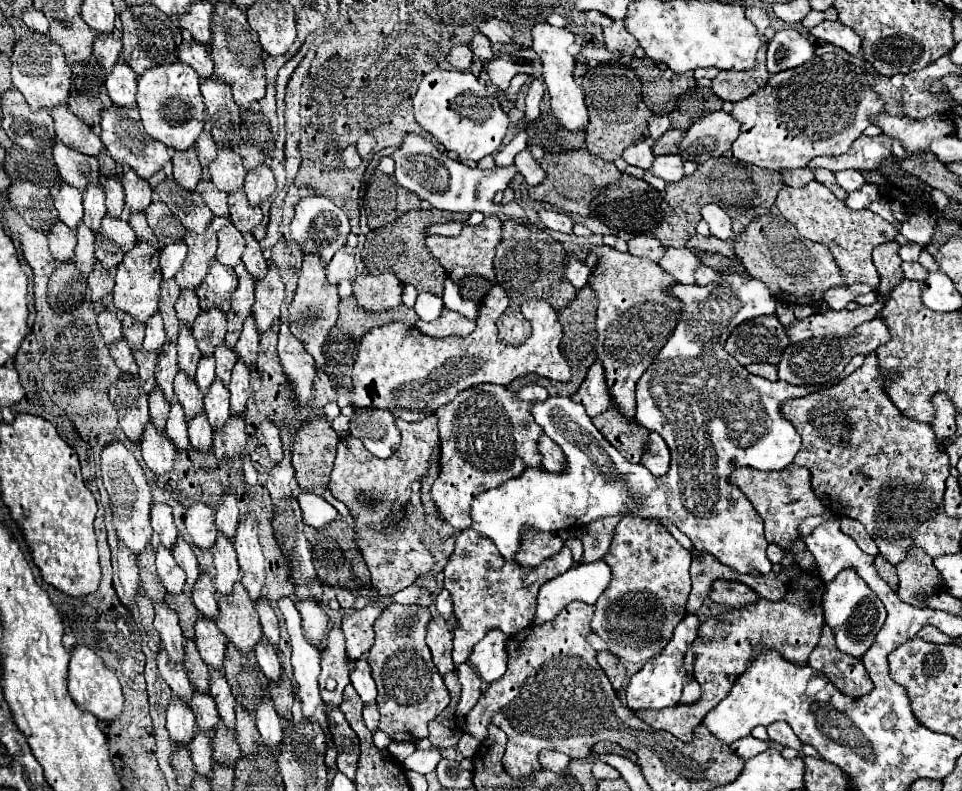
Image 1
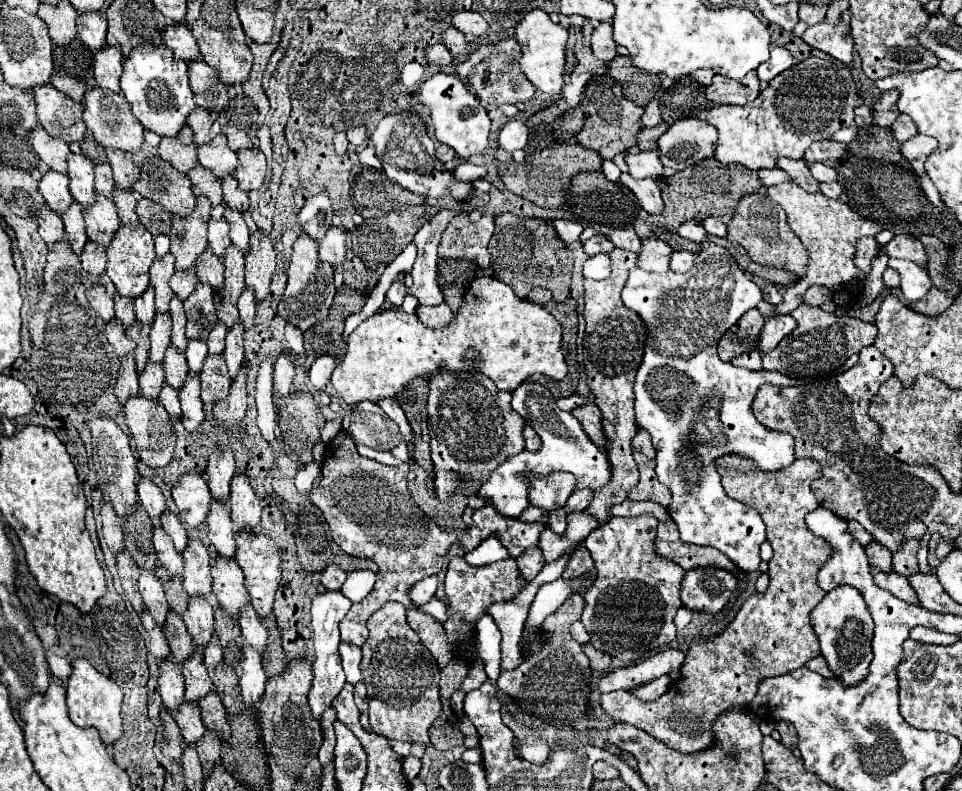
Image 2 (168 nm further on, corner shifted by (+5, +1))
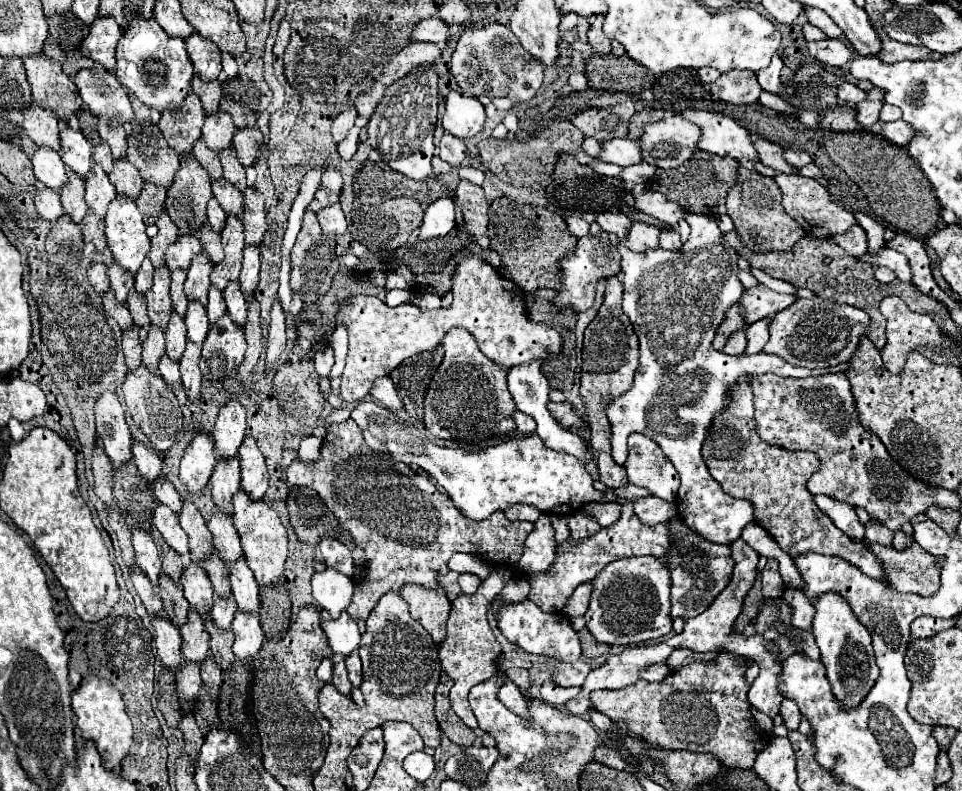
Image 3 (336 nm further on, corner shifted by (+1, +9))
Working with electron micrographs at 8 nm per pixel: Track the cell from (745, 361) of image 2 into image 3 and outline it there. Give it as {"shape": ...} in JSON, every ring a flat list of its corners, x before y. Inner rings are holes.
{"shape":[[738,331,738,333,730,335,730,339,726,341,722,353,726,353,726,355,742,355,744,349,746,349,746,335,744,335,744,331]]}

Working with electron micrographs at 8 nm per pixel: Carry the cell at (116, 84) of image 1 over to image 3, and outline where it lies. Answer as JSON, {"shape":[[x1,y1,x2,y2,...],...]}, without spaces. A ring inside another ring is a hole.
{"shape":[[96,17,88,29,86,39,82,41,82,53,112,71,116,65,116,43,122,37,118,23,112,17]]}

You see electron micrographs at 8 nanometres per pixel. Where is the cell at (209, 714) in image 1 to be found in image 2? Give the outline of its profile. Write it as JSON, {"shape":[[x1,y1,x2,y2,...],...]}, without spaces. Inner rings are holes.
{"shape":[[194,651,190,661,182,665,182,675,186,683,186,701,198,703,202,697,206,697,212,691,212,679,202,663,202,655]]}

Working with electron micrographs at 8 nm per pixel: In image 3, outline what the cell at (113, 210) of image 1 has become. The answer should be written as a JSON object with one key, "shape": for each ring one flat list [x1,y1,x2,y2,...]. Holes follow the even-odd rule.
{"shape":[[104,141,92,147,92,159,94,159,98,165,102,165,102,169,106,169,106,173,108,173,108,171,112,169,112,165,114,165,110,147,108,147]]}

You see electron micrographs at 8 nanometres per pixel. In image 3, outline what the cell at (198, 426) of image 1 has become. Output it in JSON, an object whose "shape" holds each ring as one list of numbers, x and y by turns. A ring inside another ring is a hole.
{"shape":[[188,341,186,351,180,357,180,373,182,373,184,389,186,389,186,393,188,393,188,397,192,401,200,399,200,367,198,367,198,359,200,359,200,345]]}

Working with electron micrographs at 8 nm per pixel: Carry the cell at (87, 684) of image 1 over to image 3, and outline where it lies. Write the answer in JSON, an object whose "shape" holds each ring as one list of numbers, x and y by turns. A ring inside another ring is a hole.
{"shape":[[86,677,82,685,72,693,72,711,76,715,76,727,80,729,84,741,94,741,98,753,102,755,104,769,118,773,122,759,128,755,132,743,132,723,124,711,122,695,116,687,100,677]]}

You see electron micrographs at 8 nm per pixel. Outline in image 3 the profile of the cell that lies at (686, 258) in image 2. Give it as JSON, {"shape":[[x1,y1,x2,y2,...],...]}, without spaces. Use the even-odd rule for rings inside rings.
{"shape":[[662,229,660,235,658,235,658,241,660,241,660,247,662,249,680,249,682,247,682,241,680,241,680,233,676,229]]}

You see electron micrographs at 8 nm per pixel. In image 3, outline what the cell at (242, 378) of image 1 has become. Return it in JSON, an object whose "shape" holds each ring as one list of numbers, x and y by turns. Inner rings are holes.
{"shape":[[230,281,226,285,224,299,226,299,226,305,228,305,228,313,230,313,230,317,234,317,236,325,244,325,244,321,246,321,246,299,240,291,238,281]]}

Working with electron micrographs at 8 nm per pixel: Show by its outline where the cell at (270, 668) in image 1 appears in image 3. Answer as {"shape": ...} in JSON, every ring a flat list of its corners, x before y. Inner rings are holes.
{"shape":[[240,557,230,565,230,585,232,585,232,595,238,601,240,611,258,611,260,599,258,599,258,583,246,565,246,557]]}

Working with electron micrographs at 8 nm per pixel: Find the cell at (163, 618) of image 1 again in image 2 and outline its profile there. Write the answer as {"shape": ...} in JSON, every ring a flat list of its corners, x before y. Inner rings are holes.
{"shape":[[140,571,140,583,138,583,138,587,140,587,140,593,142,593,144,605,150,611,150,615,154,617,156,625,164,627,170,607,168,607,168,601,164,597,164,589,162,589,160,579,154,573]]}

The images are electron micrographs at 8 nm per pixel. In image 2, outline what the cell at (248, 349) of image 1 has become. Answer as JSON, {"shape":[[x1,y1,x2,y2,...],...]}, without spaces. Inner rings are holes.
{"shape":[[244,289,242,297,238,299,238,311,240,311,240,321,242,321,244,329,252,329,254,313,256,313,256,301,248,289]]}

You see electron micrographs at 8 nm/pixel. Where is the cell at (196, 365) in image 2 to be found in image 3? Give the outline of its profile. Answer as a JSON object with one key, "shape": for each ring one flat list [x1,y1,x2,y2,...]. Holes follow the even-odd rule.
{"shape":[[190,301,184,317,186,329,188,329,188,339,194,343,202,343,206,339,206,329,210,327,208,317,206,317,206,307,198,301]]}

